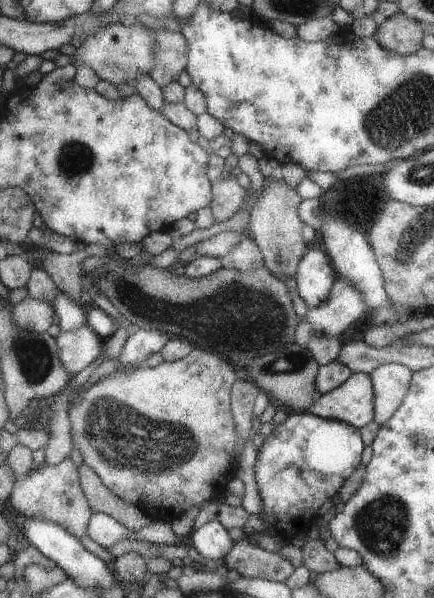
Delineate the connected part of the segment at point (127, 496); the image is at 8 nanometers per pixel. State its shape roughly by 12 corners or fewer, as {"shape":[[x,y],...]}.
{"shape":[[198,347],[70,403],[112,494],[171,523],[236,470],[232,365]]}

